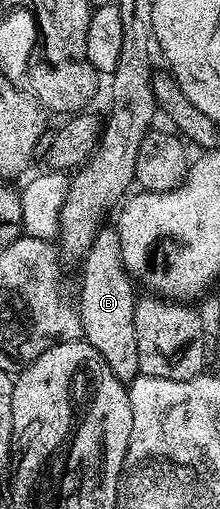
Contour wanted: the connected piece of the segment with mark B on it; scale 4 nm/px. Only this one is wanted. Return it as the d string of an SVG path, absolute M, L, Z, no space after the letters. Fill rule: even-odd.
M100 227L82 257L83 274L79 277L79 293L77 289L77 304L83 328L82 340L91 344L97 355L105 359L109 371L113 371L119 381L130 383L134 377L140 376L137 363L137 327L133 327L137 292L135 293L136 282L123 262L118 228Z

